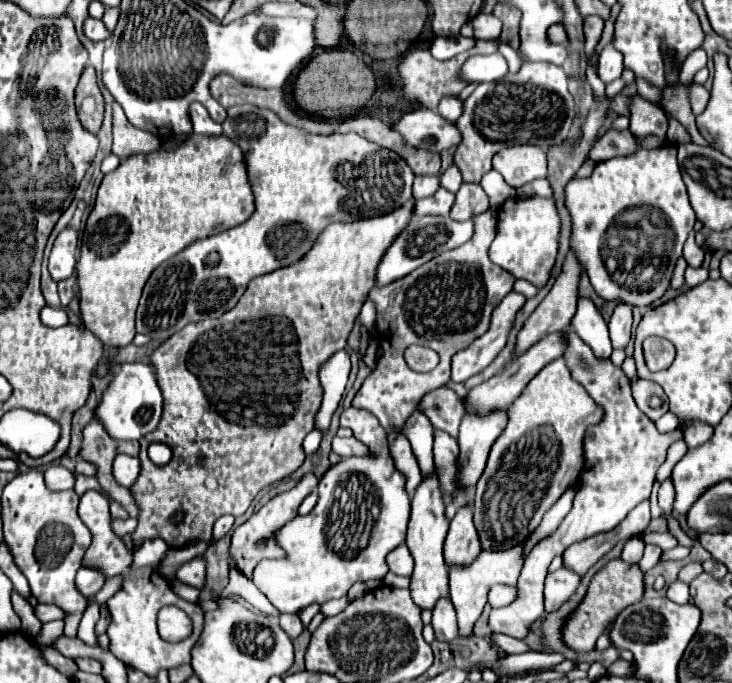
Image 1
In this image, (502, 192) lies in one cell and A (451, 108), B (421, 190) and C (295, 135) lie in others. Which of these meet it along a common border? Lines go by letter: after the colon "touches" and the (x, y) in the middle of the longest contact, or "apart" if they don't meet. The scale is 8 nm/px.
A: apart
B: apart
C: apart

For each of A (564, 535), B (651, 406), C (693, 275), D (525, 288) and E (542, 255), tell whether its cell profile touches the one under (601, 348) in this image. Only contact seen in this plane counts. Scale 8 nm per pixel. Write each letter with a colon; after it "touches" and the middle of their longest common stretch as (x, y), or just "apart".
A: touches (589, 346)
B: apart
C: apart
D: apart
E: apart

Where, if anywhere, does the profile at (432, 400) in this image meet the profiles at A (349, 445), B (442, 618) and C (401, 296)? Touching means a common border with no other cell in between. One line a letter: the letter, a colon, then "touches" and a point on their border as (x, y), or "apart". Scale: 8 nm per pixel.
A: apart
B: apart
C: touches (426, 394)

